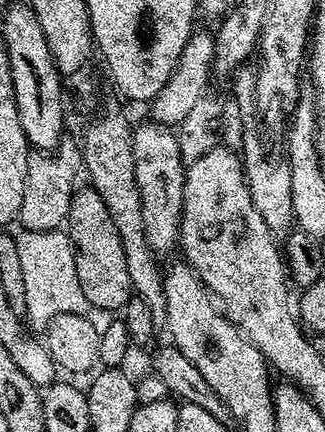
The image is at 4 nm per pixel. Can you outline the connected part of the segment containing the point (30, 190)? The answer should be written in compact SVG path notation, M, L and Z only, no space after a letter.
M70 138L60 140L52 152L47 150L32 151L31 157L29 158L29 170L25 174L25 202L21 202L18 223L29 231L53 231L55 229L62 229L65 221L71 215L71 199L73 199L77 191L75 179L78 178L79 172L81 176L84 168L82 147L78 143L75 145Z

